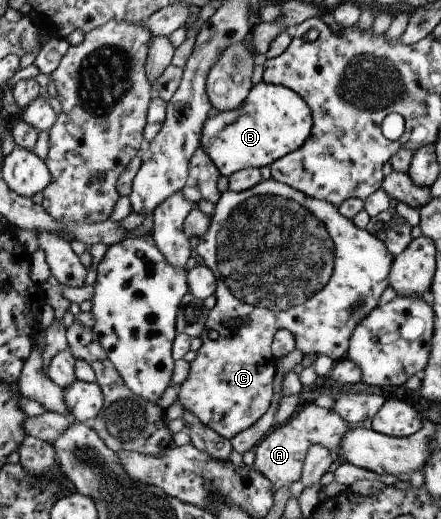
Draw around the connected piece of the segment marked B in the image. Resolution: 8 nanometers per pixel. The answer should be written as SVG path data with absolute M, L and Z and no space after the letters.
M263 81L255 84L245 103L236 110L214 113L206 119L202 129L201 149L213 160L220 175L229 177L245 168L260 168L299 149L309 139L313 129L313 118L307 102L293 90L285 86L268 84Z

